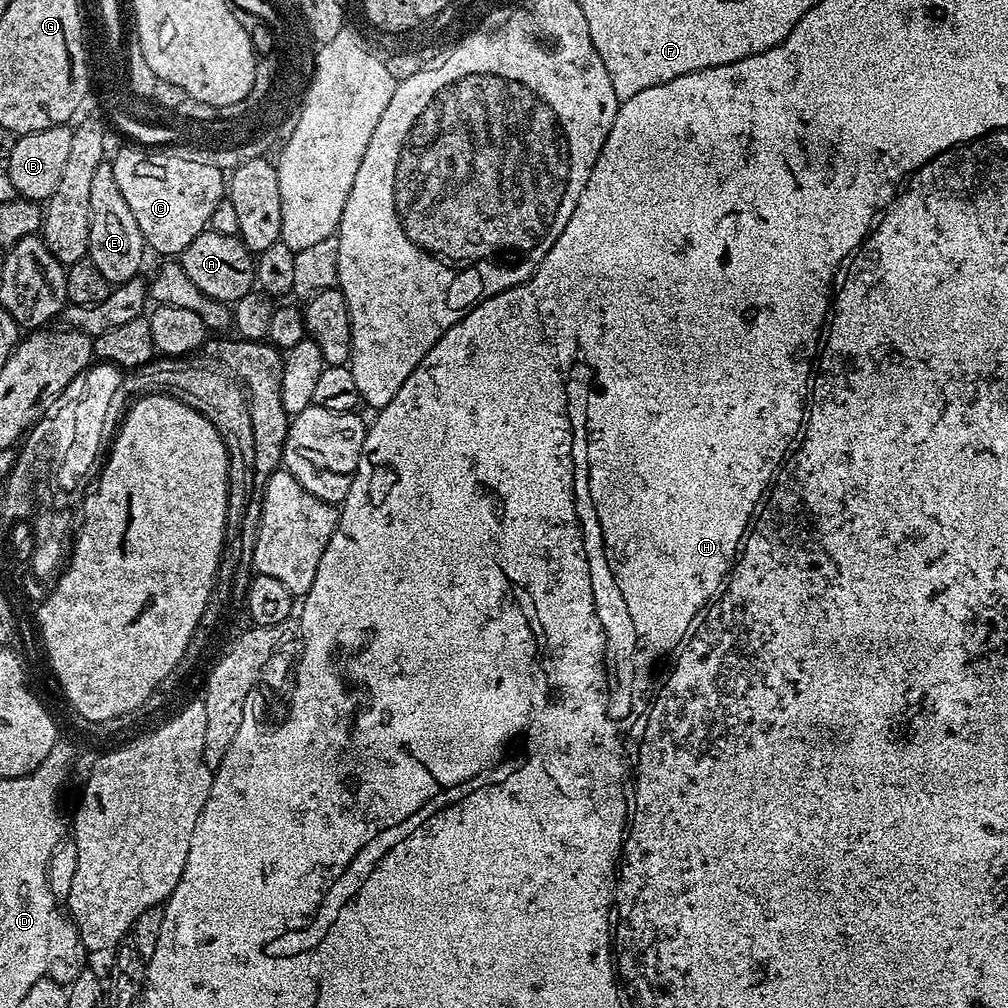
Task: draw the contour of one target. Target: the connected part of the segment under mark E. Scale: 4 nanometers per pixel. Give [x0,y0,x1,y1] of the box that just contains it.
[87,162,146,286]

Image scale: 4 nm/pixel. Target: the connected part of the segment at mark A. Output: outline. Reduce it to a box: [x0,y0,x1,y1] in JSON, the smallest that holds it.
[178,230,256,302]

